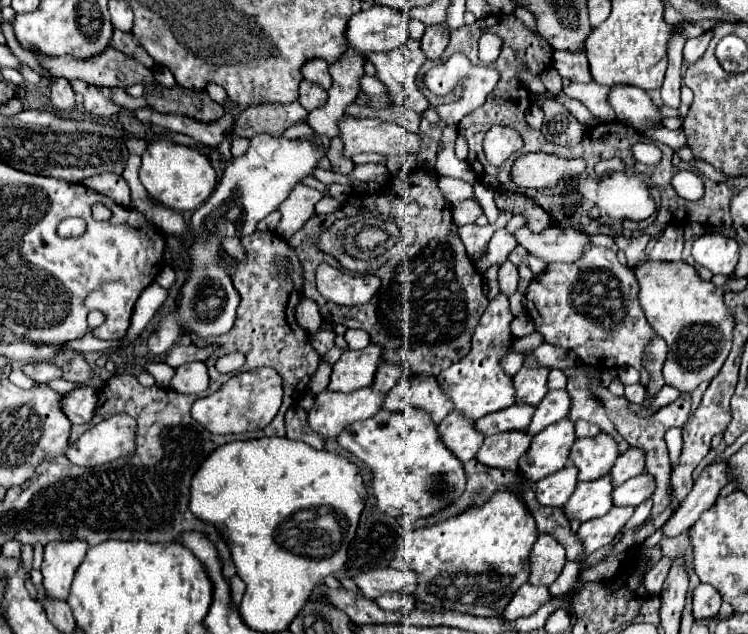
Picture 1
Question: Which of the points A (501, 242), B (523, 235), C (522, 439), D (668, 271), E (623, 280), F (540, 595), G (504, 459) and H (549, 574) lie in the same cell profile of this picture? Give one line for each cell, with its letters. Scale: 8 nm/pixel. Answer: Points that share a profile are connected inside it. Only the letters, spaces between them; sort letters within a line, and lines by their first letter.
A
B
C G
D
E
F
H

